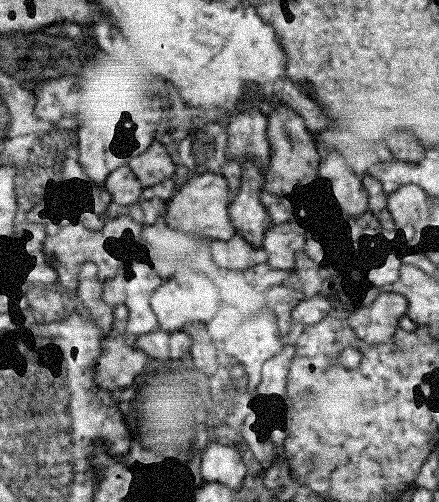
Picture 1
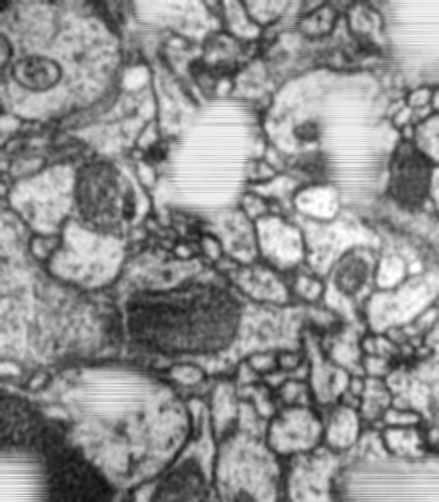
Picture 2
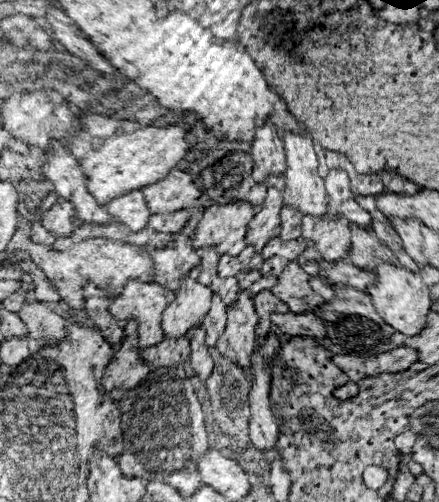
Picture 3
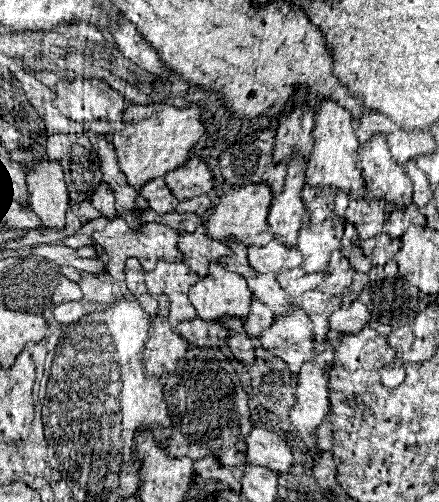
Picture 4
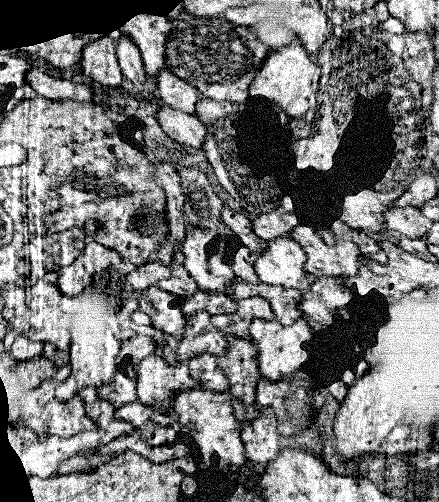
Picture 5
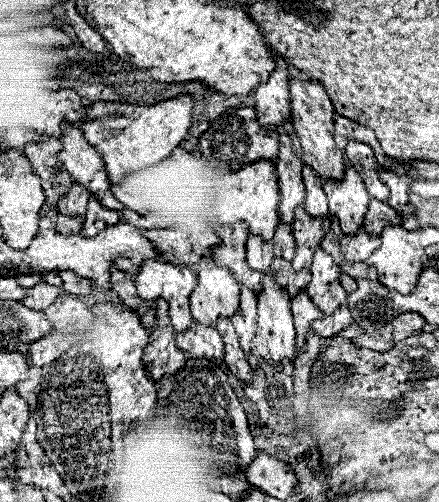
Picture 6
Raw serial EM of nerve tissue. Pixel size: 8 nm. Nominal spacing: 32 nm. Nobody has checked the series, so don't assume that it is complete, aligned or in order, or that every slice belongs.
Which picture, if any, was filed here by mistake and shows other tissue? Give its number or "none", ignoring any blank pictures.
2

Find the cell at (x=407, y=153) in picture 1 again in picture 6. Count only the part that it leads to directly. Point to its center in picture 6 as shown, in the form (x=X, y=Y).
(x=430, y=171)

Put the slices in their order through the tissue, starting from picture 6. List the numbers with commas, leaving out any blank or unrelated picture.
6, 5, 3, 4, 1

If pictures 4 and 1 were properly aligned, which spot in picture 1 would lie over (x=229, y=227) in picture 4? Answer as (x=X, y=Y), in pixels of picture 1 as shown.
(x=190, y=214)

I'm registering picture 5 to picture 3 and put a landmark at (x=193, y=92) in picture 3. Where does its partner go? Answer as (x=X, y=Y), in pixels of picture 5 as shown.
(x=343, y=495)

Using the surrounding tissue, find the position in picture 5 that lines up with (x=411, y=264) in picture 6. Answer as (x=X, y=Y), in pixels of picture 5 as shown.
(x=81, y=352)

